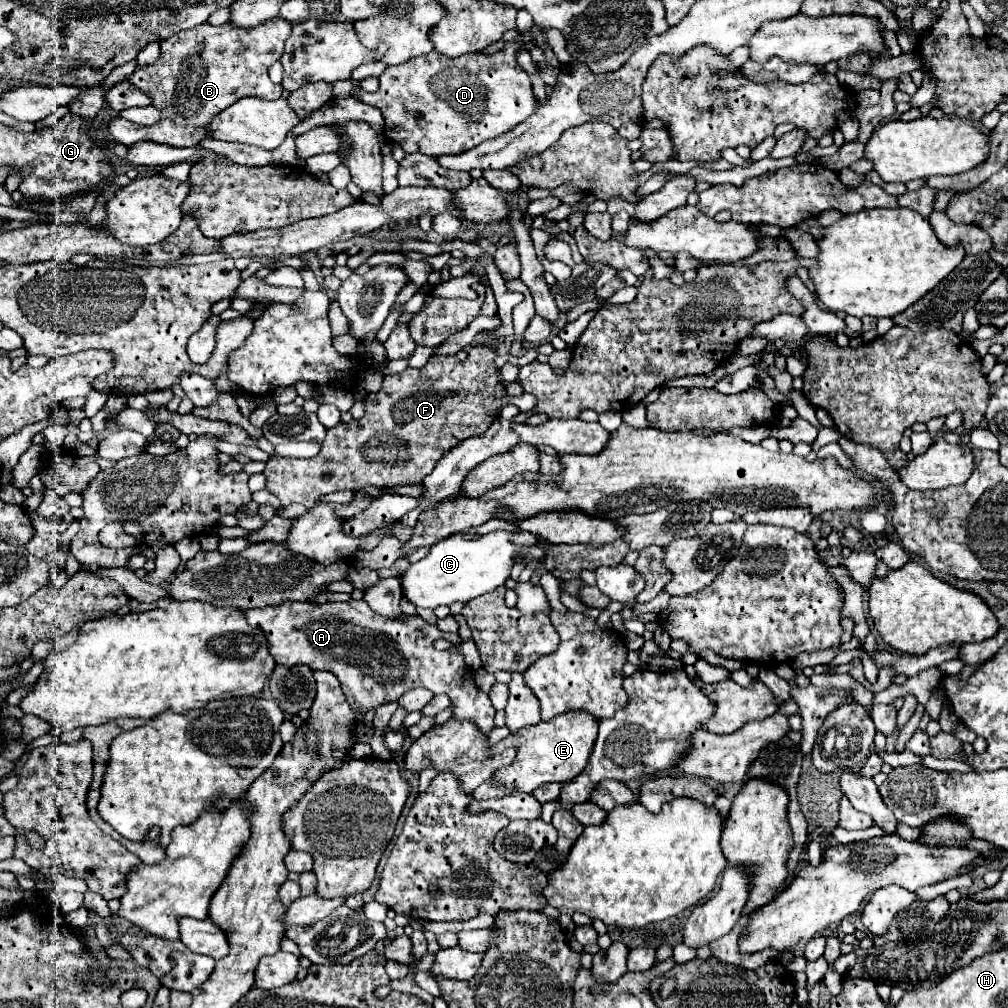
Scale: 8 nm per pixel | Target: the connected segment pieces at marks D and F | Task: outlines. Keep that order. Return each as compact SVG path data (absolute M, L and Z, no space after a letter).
M531 30L517 34L517 40L507 42L503 50L491 56L469 54L449 60L439 52L429 52L405 64L389 66L379 76L381 84L377 92L371 94L361 88L359 92L351 90L351 96L381 110L385 120L383 136L397 142L407 154L421 152L437 158L467 152L485 140L509 132L509 128L527 120L539 106L527 72L517 64L517 54L523 50L523 44L535 38Z
M475 346L475 348L469 350L467 360L463 360L463 362L461 362L457 356L433 356L423 368L407 368L407 370L403 370L401 374L385 376L381 390L379 390L377 394L367 394L367 398L365 398L365 416L363 416L361 420L339 422L337 428L327 430L327 438L325 438L325 442L321 444L321 450L319 450L317 456L313 456L313 458L309 458L309 460L299 460L299 458L271 458L271 460L267 462L267 466L265 466L265 470L263 470L263 474L265 474L265 478L267 478L267 490L269 490L273 496L277 496L283 506L293 504L293 502L299 502L299 504L303 504L305 508L311 508L321 496L331 494L331 492L339 492L339 490L359 490L359 488L369 486L369 484L379 486L379 488L389 488L389 486L405 486L405 484L417 484L417 482L421 482L421 480L437 466L437 462L441 460L441 456L445 456L445 452L449 452L449 448L453 448L453 444L457 444L457 440L465 440L465 436L477 436L477 434L485 432L485 430L489 428L489 424L499 416L501 408L503 408L505 404L515 402L513 396L509 396L507 390L505 390L505 384L503 384L503 380L501 380L501 370L499 370L499 368L495 366L495 362L493 362L495 356L497 356L497 352L495 352L491 346L489 346L489 348L487 348L487 346Z

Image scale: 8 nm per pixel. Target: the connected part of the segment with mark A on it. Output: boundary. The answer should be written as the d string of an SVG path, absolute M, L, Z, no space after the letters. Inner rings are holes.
M347 600L347 602L325 602L325 604L311 604L311 602L283 602L279 606L265 606L265 608L251 608L243 612L247 622L259 630L265 632L269 654L273 660L281 666L295 666L305 664L311 670L329 670L333 672L343 688L343 694L349 702L349 706L365 714L373 708L379 708L387 702L397 702L405 692L413 688L427 688L435 694L443 692L449 696L453 706L453 718L457 720L469 720L473 722L485 736L491 732L495 708L489 700L489 696L477 688L473 680L471 668L467 668L463 654L461 654L461 638L459 634L447 634L441 632L437 626L427 624L421 616L407 616L407 620L391 620L385 616L375 614L365 600ZM437 638L449 640L453 646L451 650L437 652L433 648L433 642Z

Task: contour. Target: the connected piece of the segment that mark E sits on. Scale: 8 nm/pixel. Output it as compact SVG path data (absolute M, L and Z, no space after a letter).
M569 712L569 716L557 716L557 720L521 728L521 732L507 736L505 740L501 740L491 748L491 756L495 756L497 750L507 750L507 748L517 750L515 760L493 774L495 782L509 790L531 794L535 788L543 784L549 782L563 784L573 780L573 776L581 774L585 768L585 760L593 750L593 740L597 740L597 728L599 722L593 720L593 716L585 716L585 712Z

